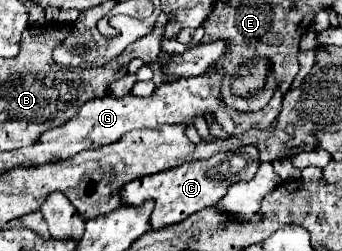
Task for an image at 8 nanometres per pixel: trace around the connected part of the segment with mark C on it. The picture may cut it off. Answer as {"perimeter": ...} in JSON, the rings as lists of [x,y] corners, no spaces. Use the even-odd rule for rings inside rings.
{"perimeter":[[[240,146],[232,152],[220,152],[208,160],[186,162],[186,166],[178,166],[176,170],[164,170],[162,174],[150,174],[146,178],[138,178],[128,182],[122,188],[122,202],[128,206],[140,206],[144,200],[154,198],[156,206],[150,216],[152,228],[164,228],[168,224],[182,222],[186,216],[216,206],[218,200],[226,194],[230,184],[252,180],[260,166],[260,152],[256,146]]]}

